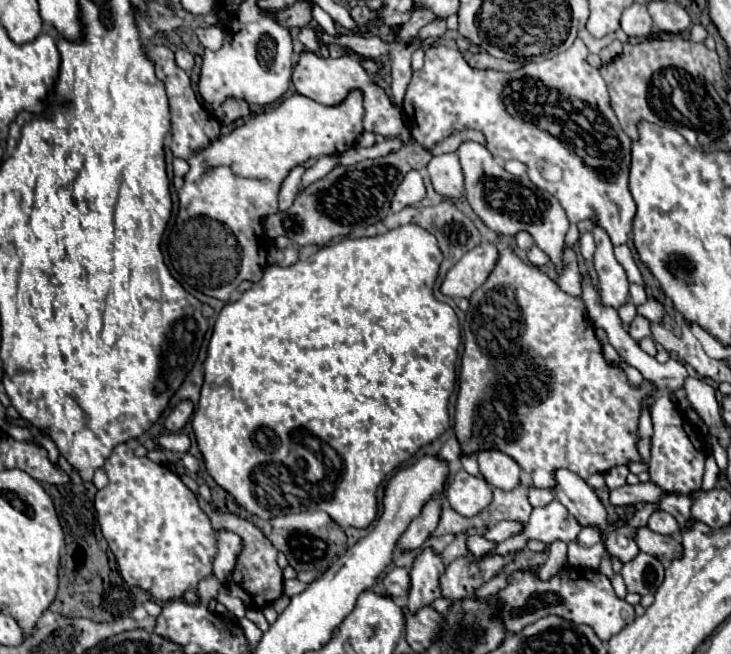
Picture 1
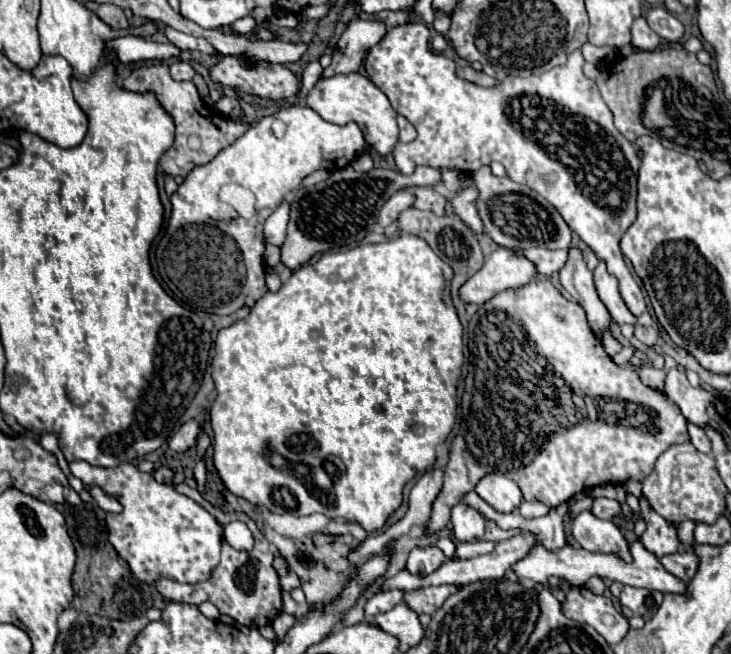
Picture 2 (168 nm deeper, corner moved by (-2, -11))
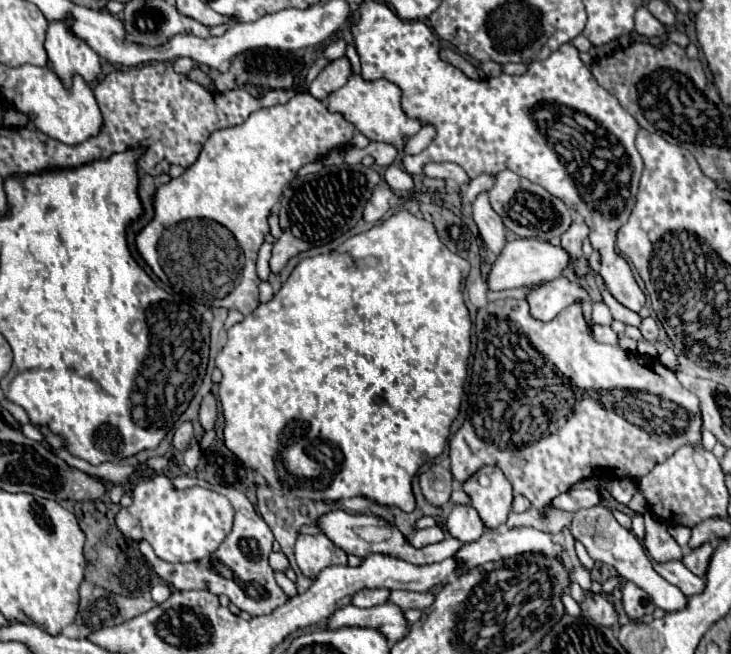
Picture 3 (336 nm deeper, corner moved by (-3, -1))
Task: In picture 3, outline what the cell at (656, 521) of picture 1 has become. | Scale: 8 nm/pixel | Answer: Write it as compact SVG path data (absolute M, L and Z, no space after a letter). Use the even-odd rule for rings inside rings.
M652 511L644 513L646 521L646 537L644 547L650 553L652 561L670 561L670 559L682 559L682 549L674 541L674 537L668 533L668 527L664 521L660 521Z

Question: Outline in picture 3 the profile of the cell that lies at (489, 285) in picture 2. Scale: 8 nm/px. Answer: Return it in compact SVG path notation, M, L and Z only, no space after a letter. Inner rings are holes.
M514 239L502 247L486 281L488 281L488 289L492 291L516 289L516 287L532 285L536 281L552 281L560 277L568 265L570 265L570 257L568 253L564 253L562 247L554 247L548 241L538 241L538 239Z

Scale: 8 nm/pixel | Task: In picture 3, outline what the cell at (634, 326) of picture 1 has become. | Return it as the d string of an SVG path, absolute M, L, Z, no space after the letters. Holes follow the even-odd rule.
M646 317L646 319L642 319L640 331L642 331L642 337L644 337L646 341L650 341L650 343L658 339L658 325L656 325L656 321L654 321L652 317Z

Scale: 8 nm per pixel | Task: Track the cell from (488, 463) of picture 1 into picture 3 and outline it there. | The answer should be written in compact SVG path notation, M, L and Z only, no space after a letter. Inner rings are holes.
M500 467L478 469L462 489L470 495L472 507L480 513L480 519L488 527L506 523L512 511L512 483Z

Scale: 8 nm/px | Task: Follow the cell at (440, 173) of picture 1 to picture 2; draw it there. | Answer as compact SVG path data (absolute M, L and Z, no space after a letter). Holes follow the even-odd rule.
M467 187L467 189L459 191L451 203L455 207L455 213L463 219L463 223L467 223L475 233L483 233L483 221L479 219L479 213L475 207L477 195L479 195L479 191L475 187Z

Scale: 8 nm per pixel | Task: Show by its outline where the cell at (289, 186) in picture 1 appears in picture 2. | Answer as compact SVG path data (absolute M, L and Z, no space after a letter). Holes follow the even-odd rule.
M281 203L273 215L265 221L265 241L271 245L281 247L283 239L285 239L285 229L287 229L287 221L289 221L289 205Z

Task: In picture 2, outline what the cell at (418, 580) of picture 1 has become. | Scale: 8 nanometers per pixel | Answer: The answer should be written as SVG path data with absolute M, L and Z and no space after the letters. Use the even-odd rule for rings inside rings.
M415 547L407 559L407 569L411 573L431 573L445 561L439 547Z

